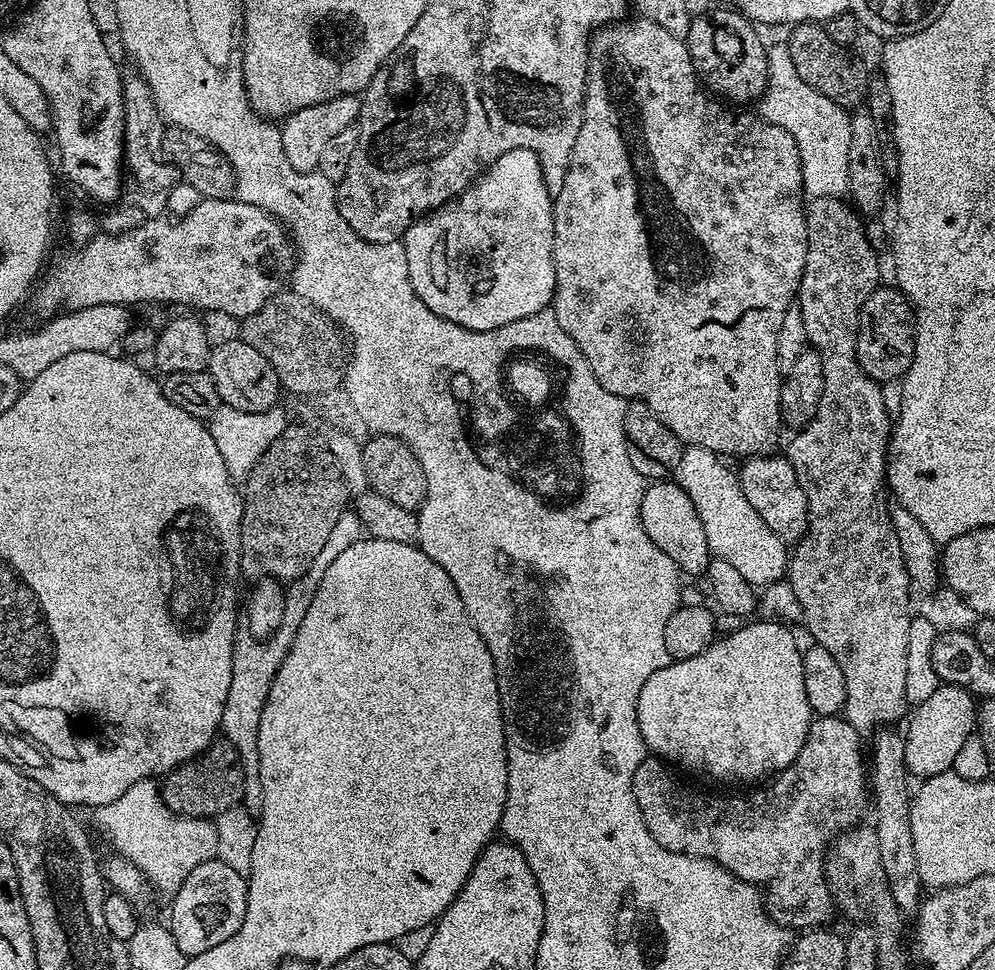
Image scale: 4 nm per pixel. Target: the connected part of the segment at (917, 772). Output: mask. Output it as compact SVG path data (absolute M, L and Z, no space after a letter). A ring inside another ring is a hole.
M941 683L930 698L915 705L907 717L908 729L903 729L904 767L913 777L927 778L951 769L954 758L976 730L977 697L967 688ZM912 716L912 717L911 717Z

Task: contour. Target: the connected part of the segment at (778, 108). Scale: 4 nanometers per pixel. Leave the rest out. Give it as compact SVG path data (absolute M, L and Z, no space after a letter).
M780 42L780 44L771 45L768 48L768 85L764 95L758 101L758 112L774 126L782 126L782 130L786 130L786 134L790 134L790 138L794 138L794 142L798 142L805 192L838 192L844 186L851 115L841 104L836 104L830 98L826 98L826 94L814 90L814 86L810 86L806 82L802 82L802 78L798 78L798 70L794 70L794 58L790 58L787 43Z

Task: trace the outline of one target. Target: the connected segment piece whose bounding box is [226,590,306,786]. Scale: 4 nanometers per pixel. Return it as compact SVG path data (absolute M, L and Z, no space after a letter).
M286 590L284 593L286 606L282 613L282 622L278 625L278 630L274 630L274 634L268 640L263 642L255 640L247 626L241 627L236 634L236 645L232 655L234 666L232 667L230 694L226 709L226 728L236 732L234 743L244 767L244 779L252 786L259 785L260 782L258 722L262 722L262 710L266 706L266 698L270 698L270 686L278 674L278 666L282 666L282 662L294 642L294 634L298 634L298 626L302 626L302 618L306 618L306 612L290 612L290 608L294 608L290 604L290 600L292 600L290 594L294 594L294 590Z

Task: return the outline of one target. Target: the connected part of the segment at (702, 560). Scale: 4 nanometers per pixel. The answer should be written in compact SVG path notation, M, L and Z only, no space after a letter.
M668 478L649 483L642 494L640 517L642 528L650 534L654 546L658 546L662 554L670 554L685 577L703 577L707 573L710 553L706 530L702 530L702 518L698 518L686 490L682 490L679 484Z

